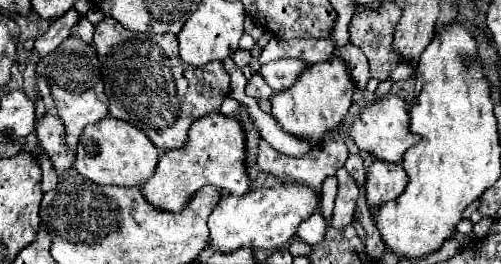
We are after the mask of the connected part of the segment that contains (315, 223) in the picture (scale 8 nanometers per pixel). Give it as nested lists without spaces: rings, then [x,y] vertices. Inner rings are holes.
[[[316,209],[312,217],[308,217],[304,223],[300,223],[300,227],[298,227],[298,237],[300,237],[304,243],[316,245],[316,243],[320,243],[320,239],[324,239],[326,227],[328,227],[328,223],[326,223],[324,217],[320,215],[320,209]]]

